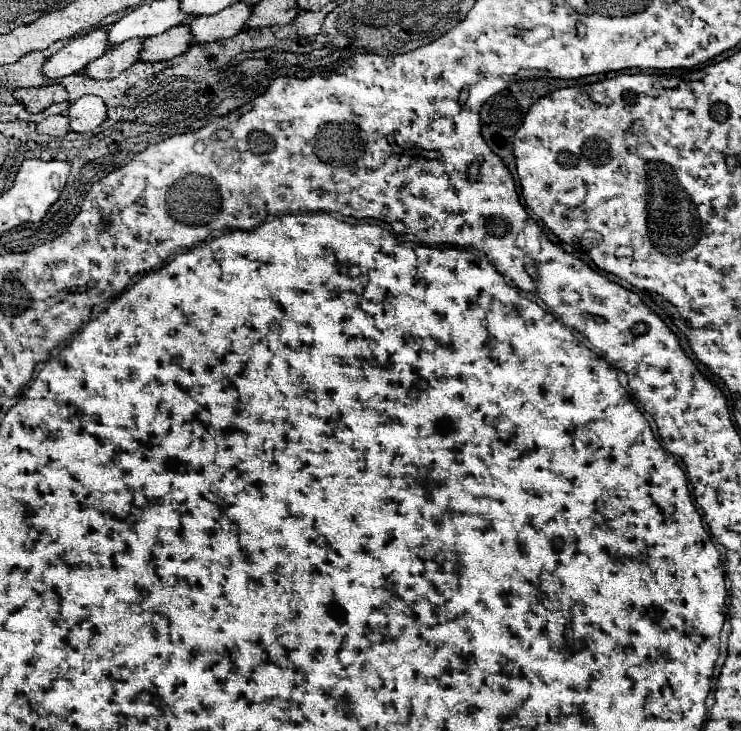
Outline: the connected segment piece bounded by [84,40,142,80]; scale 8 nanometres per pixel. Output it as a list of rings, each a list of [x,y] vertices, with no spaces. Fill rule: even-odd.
[[[128,40],[114,48],[108,48],[104,56],[90,62],[84,68],[84,74],[90,80],[106,80],[116,78],[122,70],[130,68],[138,60],[138,52],[142,50],[142,40]]]

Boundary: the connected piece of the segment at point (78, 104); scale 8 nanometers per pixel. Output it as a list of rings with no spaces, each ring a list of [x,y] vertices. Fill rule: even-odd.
[[[86,94],[70,104],[68,118],[74,132],[90,132],[106,120],[106,106],[98,96]]]

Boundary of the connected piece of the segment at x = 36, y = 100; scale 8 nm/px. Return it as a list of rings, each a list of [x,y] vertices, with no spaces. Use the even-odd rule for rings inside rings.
[[[40,86],[40,88],[18,88],[12,92],[14,100],[20,102],[28,114],[38,114],[56,102],[64,102],[68,92],[64,86]]]

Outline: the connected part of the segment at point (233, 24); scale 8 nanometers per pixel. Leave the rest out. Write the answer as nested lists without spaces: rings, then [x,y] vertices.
[[[234,2],[232,6],[224,8],[222,12],[214,14],[214,16],[198,16],[196,20],[190,22],[192,42],[204,44],[204,42],[232,38],[234,34],[238,34],[244,28],[250,12],[252,12],[252,8],[248,4]]]

